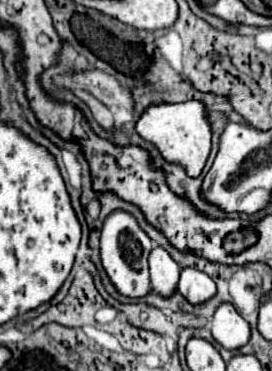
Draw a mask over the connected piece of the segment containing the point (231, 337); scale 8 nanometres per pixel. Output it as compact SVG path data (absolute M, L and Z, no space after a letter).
M221 304L211 320L213 338L227 350L239 350L249 342L249 324L231 308L231 304Z

